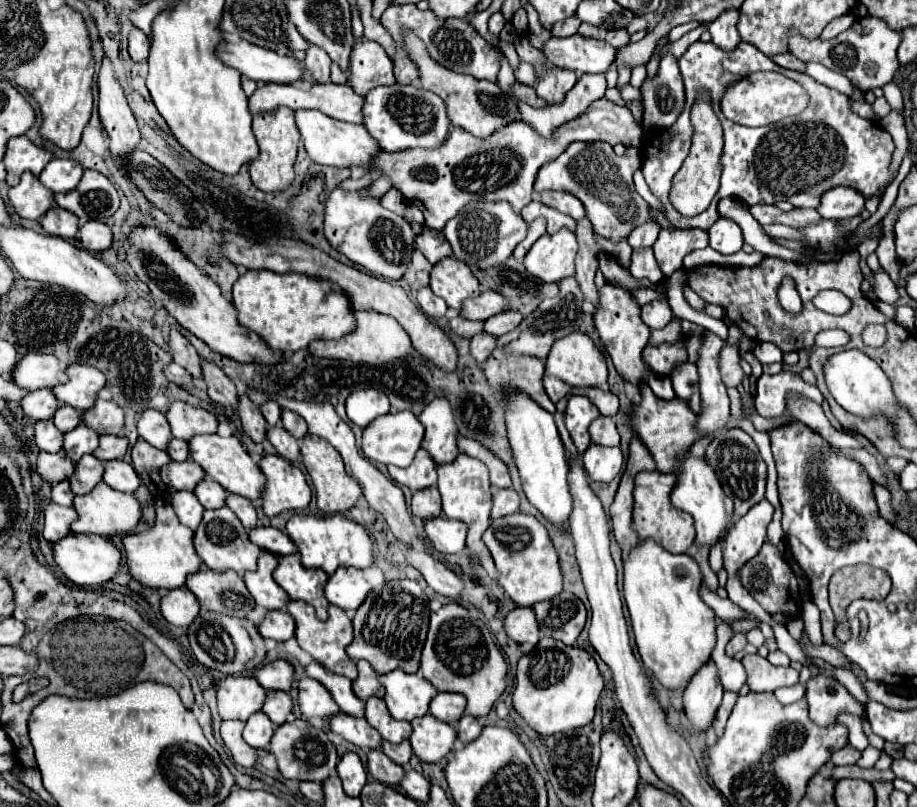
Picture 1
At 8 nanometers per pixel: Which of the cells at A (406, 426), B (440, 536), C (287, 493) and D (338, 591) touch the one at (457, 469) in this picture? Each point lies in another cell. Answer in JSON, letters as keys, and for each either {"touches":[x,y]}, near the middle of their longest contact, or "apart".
{"A":"apart","B":{"touches":[462,522]},"C":"apart","D":"apart"}

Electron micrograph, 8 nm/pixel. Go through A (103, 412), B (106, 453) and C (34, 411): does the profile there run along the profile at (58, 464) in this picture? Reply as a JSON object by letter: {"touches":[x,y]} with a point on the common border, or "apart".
{"A":"apart","B":"apart","C":"apart"}

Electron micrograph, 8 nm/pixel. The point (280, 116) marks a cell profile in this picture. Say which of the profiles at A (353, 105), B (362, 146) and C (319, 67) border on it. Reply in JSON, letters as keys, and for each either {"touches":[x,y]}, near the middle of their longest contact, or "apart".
{"A":{"touches":[274,109]},"B":{"touches":[296,126]},"C":"apart"}

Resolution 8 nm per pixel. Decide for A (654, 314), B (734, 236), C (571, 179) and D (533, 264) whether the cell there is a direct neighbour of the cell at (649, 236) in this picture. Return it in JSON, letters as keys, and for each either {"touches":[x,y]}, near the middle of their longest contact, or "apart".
{"A":"apart","B":"apart","C":{"touches":[638,226]},"D":"apart"}

